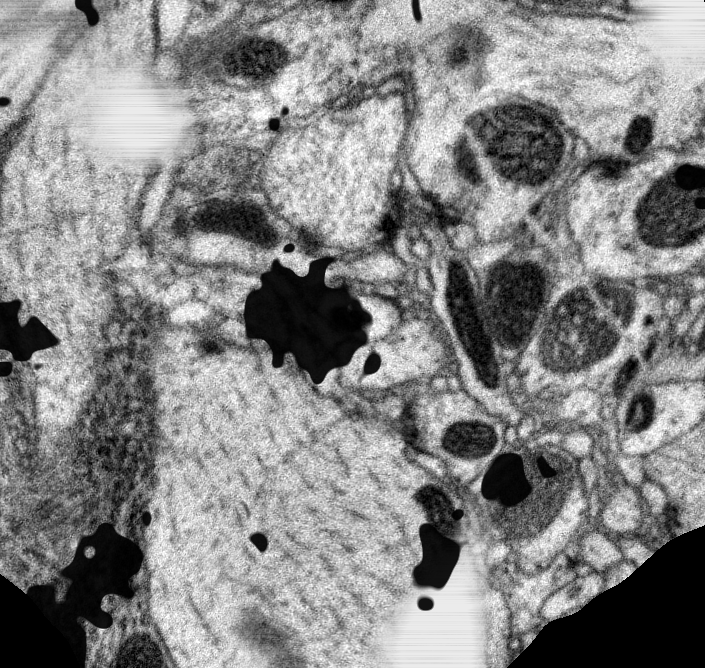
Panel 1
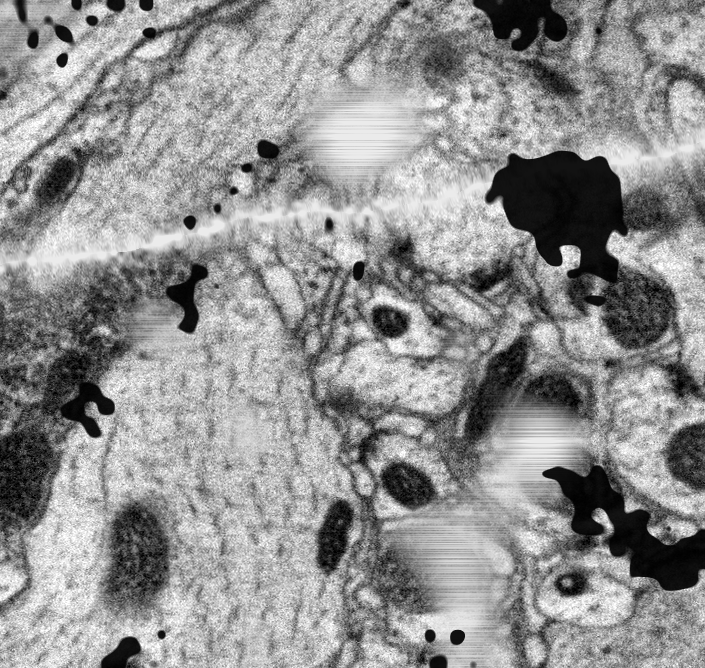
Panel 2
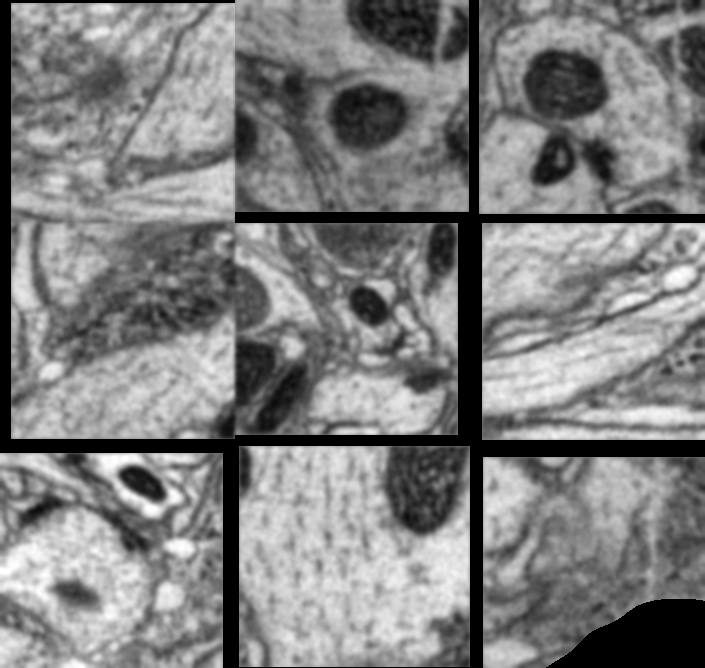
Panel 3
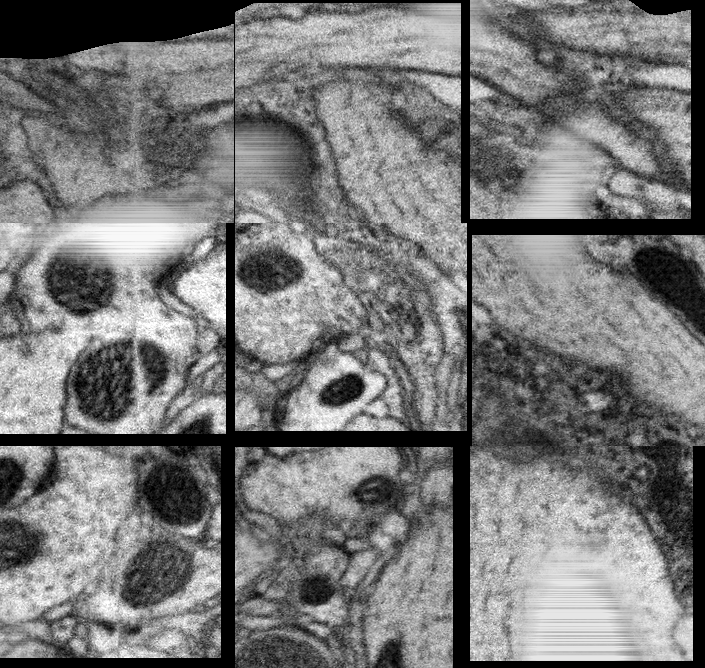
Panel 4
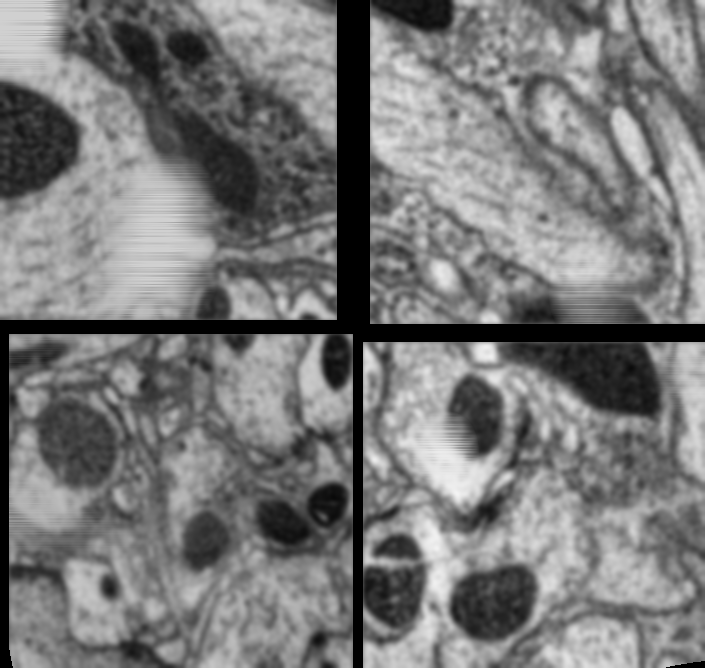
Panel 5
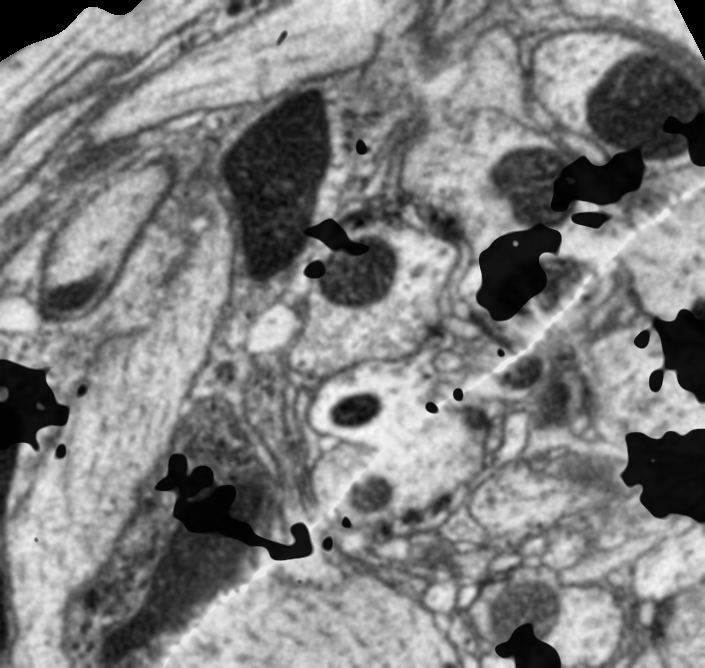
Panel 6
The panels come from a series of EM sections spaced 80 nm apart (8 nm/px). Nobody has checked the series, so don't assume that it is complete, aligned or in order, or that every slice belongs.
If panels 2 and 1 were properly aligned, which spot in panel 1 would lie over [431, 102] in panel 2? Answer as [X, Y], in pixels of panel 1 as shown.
[263, 93]

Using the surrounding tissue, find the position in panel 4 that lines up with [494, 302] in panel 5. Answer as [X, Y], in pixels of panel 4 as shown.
[348, 242]

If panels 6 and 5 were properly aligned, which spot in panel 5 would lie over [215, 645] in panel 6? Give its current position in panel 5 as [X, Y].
[109, 131]

